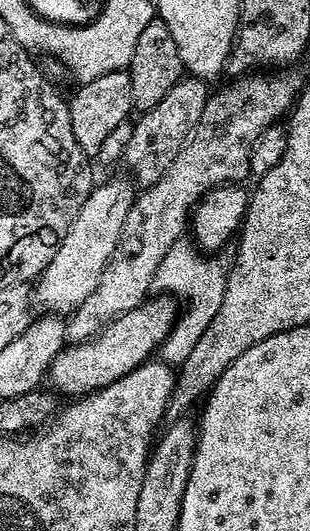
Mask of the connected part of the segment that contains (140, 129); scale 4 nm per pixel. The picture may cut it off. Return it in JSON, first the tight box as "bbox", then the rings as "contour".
{"bbox":[123,76,211,183],"contour":[[[182,76],[181,80],[155,103],[155,107],[144,110],[137,122],[132,122],[133,130],[129,133],[129,142],[123,146],[123,161],[133,168],[133,173],[141,183],[152,183],[163,172],[163,161],[157,158],[157,153],[172,155],[180,151],[182,143],[189,138],[189,132],[197,126],[199,115],[203,113],[203,107],[207,103],[211,89],[206,82],[198,77]]]}

